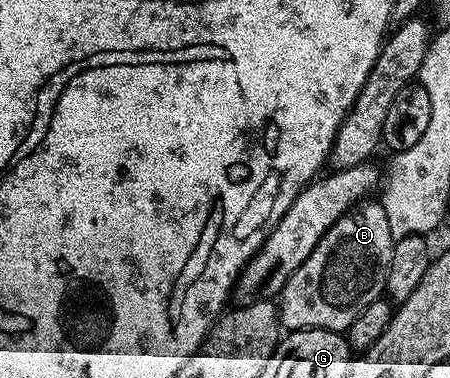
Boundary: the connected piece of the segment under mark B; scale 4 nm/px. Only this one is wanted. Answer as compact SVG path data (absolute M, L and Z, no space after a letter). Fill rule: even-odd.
M365 200L353 209L343 213L318 239L318 247L306 255L306 263L290 275L290 279L284 285L283 291L278 295L278 308L280 310L280 323L285 330L298 329L326 329L335 331L347 331L350 323L370 307L370 303L381 300L385 296L384 284L388 278L390 267L390 255L392 254L393 236L390 231L390 223L386 219L386 211L379 200Z

